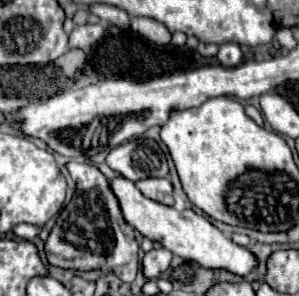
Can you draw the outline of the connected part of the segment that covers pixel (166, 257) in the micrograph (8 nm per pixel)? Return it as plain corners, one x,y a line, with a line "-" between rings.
152,248
150,252
144,254
144,276
146,278
158,278
162,272
168,270
170,262
172,262
172,252
166,248

